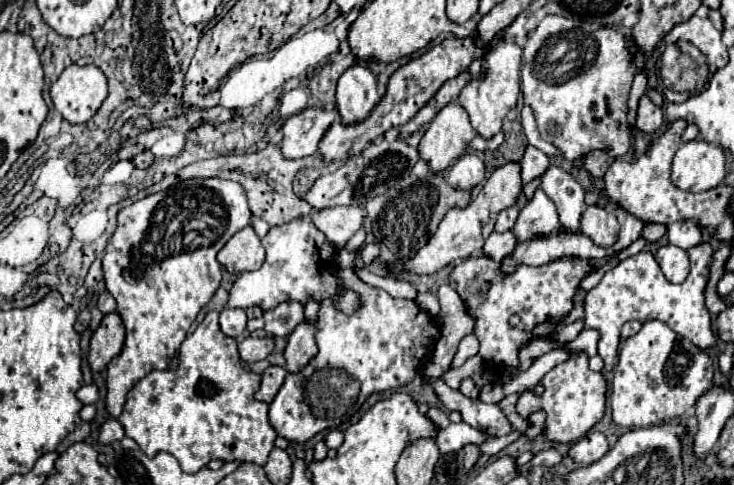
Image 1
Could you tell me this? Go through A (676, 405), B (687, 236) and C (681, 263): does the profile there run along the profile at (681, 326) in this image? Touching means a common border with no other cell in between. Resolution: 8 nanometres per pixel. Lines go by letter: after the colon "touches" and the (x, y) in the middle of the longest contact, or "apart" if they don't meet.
A: touches (676, 332)
B: touches (694, 245)
C: touches (666, 277)

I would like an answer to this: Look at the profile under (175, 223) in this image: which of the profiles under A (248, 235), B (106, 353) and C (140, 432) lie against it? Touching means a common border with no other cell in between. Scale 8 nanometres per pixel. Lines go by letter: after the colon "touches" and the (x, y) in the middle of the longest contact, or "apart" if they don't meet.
A: touches (226, 242)
B: touches (123, 342)
C: touches (136, 382)

